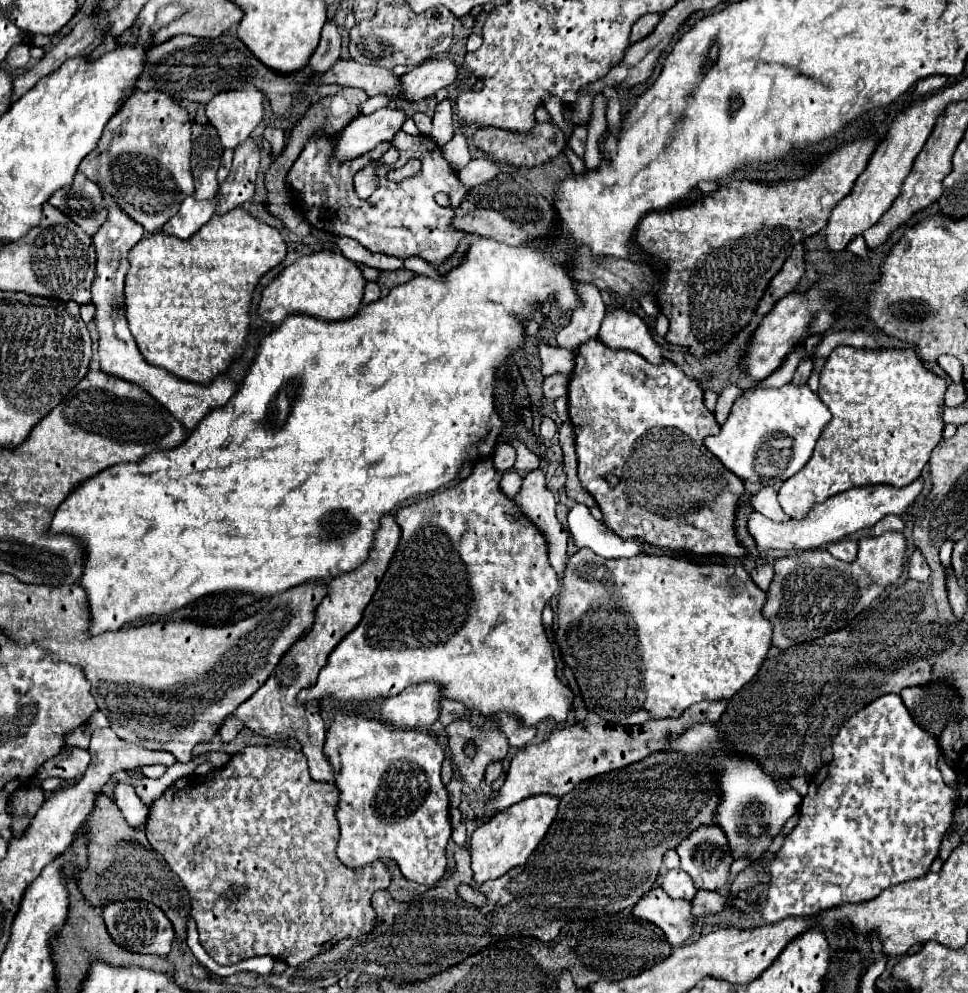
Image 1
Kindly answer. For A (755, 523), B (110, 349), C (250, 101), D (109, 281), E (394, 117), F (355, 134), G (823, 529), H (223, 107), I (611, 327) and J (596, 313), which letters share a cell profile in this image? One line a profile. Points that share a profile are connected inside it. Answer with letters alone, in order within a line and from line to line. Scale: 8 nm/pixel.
A G
B D
C H
E F
I
J

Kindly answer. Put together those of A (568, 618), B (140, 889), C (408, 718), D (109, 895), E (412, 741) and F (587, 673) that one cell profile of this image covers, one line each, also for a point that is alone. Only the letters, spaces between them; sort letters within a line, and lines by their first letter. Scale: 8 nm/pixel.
A F
B D
C
E

